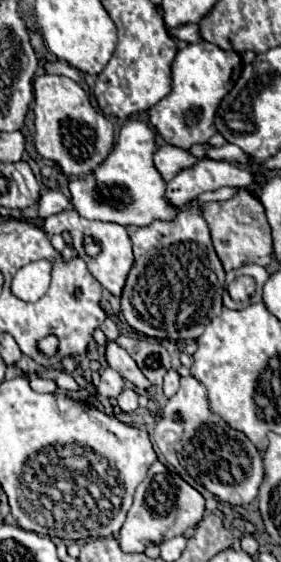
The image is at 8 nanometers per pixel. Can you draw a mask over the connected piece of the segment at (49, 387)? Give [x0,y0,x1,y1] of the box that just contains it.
[29,378,57,392]

